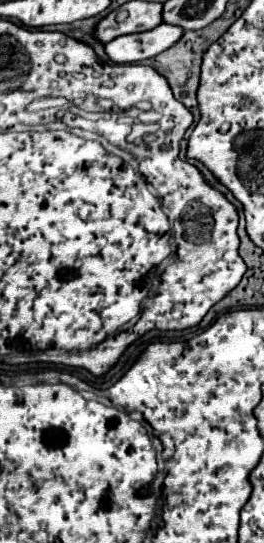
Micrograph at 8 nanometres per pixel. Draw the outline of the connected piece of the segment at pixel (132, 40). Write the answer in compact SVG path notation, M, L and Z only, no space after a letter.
M159 23L155 29L135 35L121 35L113 39L111 43L105 45L105 53L113 63L137 63L167 51L181 39L181 35L183 29Z

